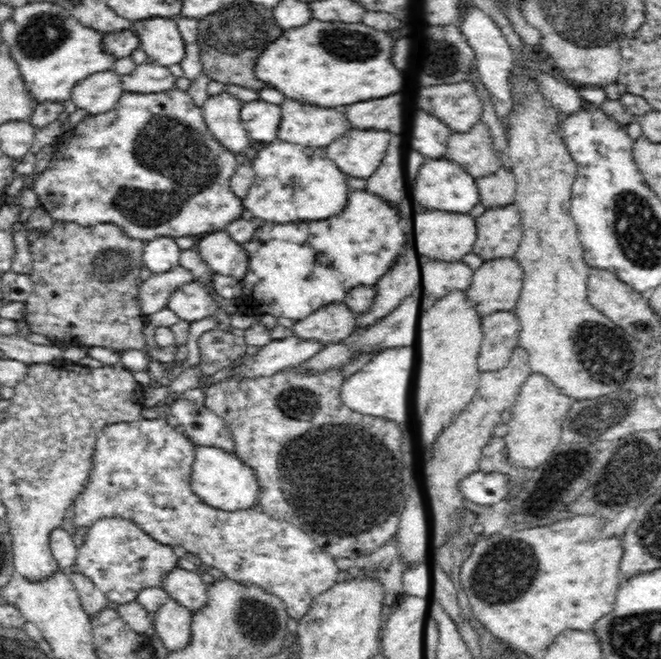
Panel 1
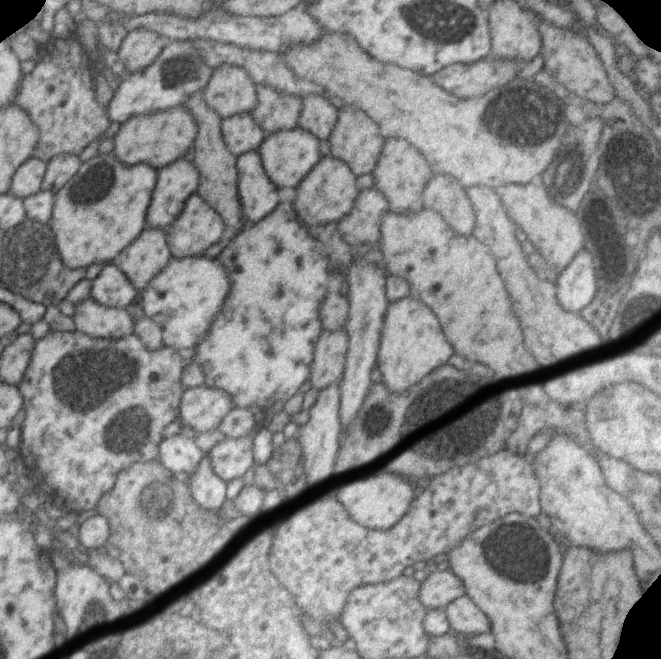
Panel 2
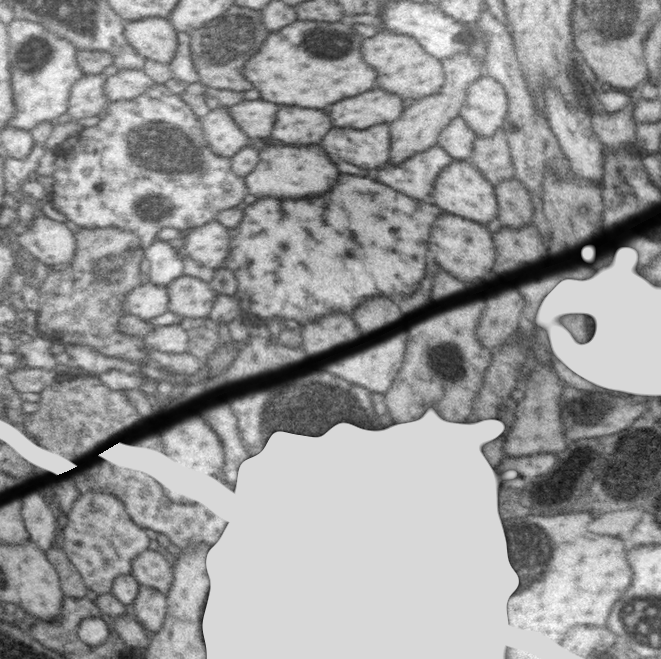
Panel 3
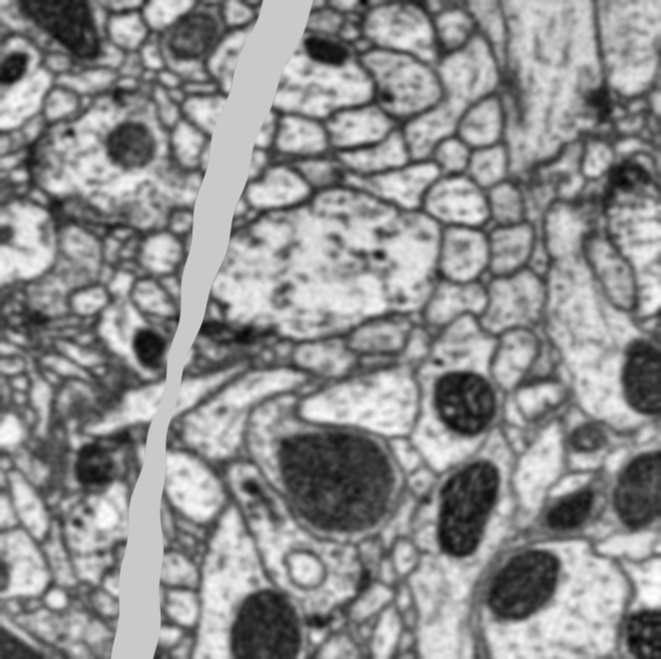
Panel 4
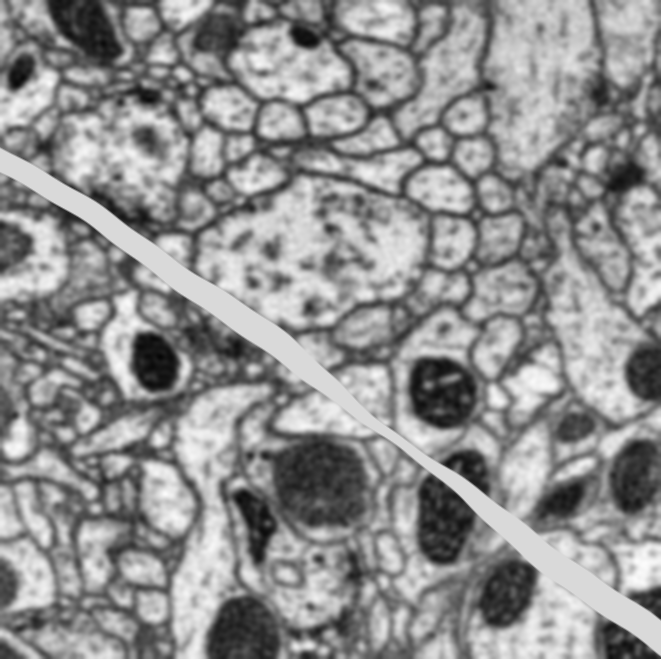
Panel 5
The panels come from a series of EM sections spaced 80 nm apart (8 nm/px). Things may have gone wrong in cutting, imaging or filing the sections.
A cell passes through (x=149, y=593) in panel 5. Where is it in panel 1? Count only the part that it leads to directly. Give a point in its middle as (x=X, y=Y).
(x=173, y=622)

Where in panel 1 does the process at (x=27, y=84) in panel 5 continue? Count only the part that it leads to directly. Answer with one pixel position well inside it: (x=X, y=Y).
(x=54, y=52)

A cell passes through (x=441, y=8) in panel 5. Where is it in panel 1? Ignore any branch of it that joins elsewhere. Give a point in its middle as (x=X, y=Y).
(x=435, y=3)

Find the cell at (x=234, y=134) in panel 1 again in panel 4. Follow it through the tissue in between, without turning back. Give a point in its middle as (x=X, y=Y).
(x=186, y=142)

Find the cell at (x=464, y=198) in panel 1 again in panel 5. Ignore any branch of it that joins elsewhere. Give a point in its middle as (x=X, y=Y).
(x=439, y=188)

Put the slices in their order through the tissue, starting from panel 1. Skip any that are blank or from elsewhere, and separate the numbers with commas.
1, 2, 3, 4, 5

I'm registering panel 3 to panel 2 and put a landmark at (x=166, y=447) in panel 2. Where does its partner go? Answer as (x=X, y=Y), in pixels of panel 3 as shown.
(x=161, y=241)

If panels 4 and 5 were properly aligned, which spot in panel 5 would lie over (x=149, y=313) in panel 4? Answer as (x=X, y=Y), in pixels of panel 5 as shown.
(x=155, y=325)

